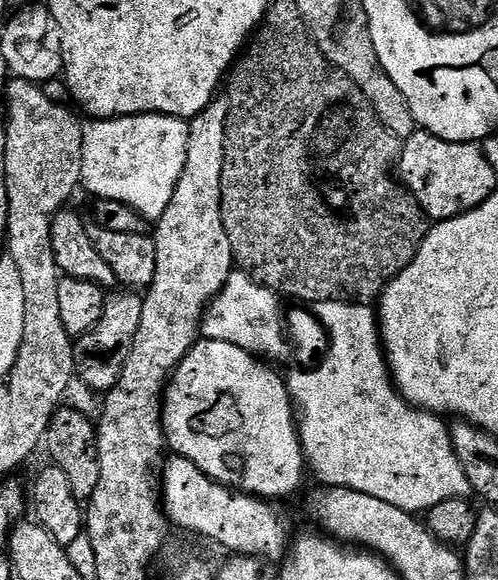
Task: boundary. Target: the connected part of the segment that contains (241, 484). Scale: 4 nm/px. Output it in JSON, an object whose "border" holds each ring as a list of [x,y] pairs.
{"border":[[[212,339],[196,342],[195,346],[191,348],[191,352],[180,361],[179,368],[176,369],[167,385],[167,390],[163,396],[163,431],[167,434],[168,446],[174,454],[193,461],[193,465],[197,465],[209,477],[216,479],[218,483],[223,483],[226,487],[234,487],[236,491],[246,491],[249,495],[258,495],[260,499],[283,501],[279,499],[293,494],[303,483],[305,456],[299,438],[297,411],[293,406],[291,393],[287,389],[284,376],[282,374],[279,376],[271,367],[274,366],[268,365],[262,358],[251,355],[237,345],[229,345],[225,341],[213,341]]]}

